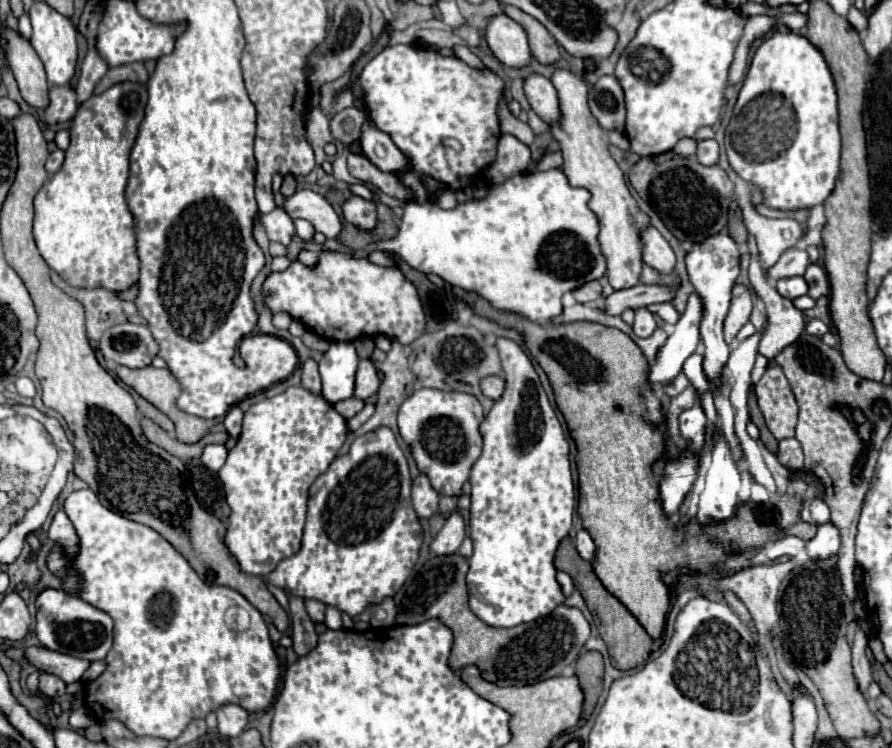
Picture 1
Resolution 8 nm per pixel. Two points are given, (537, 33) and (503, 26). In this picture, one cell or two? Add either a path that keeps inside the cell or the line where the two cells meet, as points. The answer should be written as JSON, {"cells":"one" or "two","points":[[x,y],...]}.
{"cells":"two","points":[[504,14],[512,18],[517,24],[520,24],[527,33],[533,58]]}

